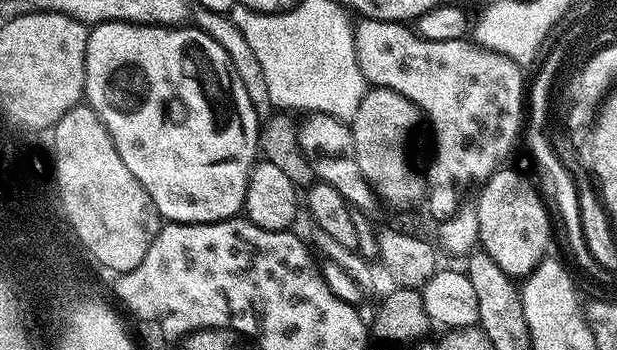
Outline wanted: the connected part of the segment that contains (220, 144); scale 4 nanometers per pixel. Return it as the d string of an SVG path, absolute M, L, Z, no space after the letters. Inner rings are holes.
M112 20L106 24L95 24L89 28L89 37L85 43L85 95L89 107L99 114L103 126L111 134L111 142L123 158L123 166L147 190L147 194L157 213L166 221L175 224L214 224L220 220L232 220L244 209L247 182L254 164L258 163L257 129L259 123L251 99L243 88L243 82L235 72L228 52L219 43L194 26L178 26L176 28L160 28L158 24L128 24L122 20Z

